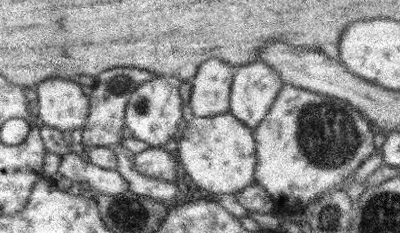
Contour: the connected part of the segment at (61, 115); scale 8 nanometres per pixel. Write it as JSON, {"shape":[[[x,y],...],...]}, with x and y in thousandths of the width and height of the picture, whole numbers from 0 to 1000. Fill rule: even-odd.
{"shape":[[[188,339],[105,348],[93,382],[98,489],[108,528],[160,567],[168,584],[220,532],[233,468],[228,412],[205,391]]]}

